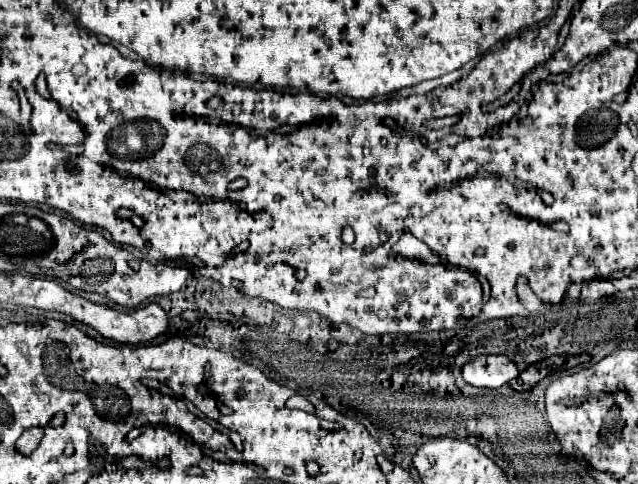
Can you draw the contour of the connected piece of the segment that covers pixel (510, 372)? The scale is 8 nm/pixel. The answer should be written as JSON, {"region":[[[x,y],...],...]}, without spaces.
{"region":[[[477,356],[471,362],[467,362],[463,366],[463,380],[475,388],[501,388],[503,384],[507,384],[509,380],[519,378],[519,370],[517,366],[507,358],[507,356]]]}

